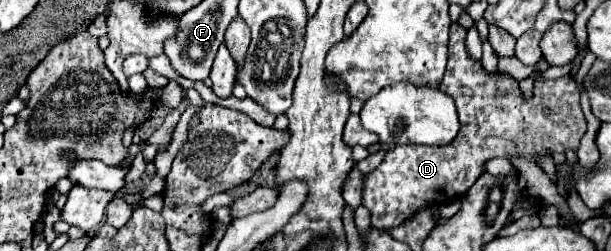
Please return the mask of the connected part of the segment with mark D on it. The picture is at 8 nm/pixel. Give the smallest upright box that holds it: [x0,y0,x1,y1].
[363,24,587,230]

